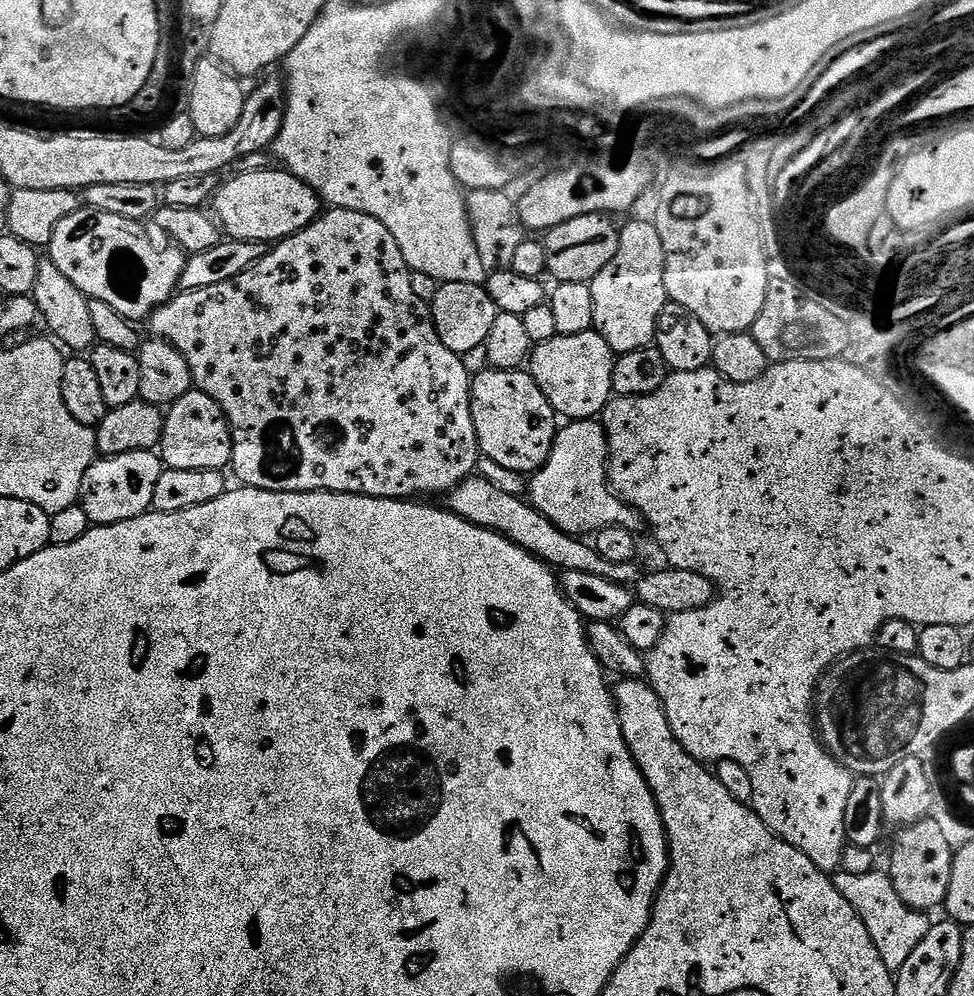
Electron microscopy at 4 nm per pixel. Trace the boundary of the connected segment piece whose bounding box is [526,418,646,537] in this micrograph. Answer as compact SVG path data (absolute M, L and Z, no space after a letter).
M599 419L574 420L564 425L557 431L556 441L550 450L550 458L537 472L531 473L526 484L526 496L532 507L537 508L554 526L572 536L583 537L584 532L595 534L610 526L622 526L634 533L645 527L646 521L635 508L616 495L608 478L608 434L604 431L603 423Z

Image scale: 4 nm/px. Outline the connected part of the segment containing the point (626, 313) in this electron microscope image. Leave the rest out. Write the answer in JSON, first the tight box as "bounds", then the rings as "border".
{"bounds":[590,219,670,354],"border":[[[651,219],[632,220],[620,228],[618,250],[614,258],[602,266],[598,275],[590,281],[594,294],[594,328],[612,347],[613,353],[623,354],[630,350],[647,348],[655,341],[658,318],[662,310],[670,303],[666,290],[666,274],[664,273],[664,251],[662,238],[658,238],[658,230]]]}

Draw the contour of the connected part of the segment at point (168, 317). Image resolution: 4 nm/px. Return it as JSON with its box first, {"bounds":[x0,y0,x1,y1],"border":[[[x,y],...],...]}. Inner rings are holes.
{"bounds":[150,207,482,500],"border":[[[329,207],[327,210],[321,211],[313,224],[306,226],[301,232],[294,233],[293,236],[287,236],[285,240],[279,241],[275,246],[269,247],[267,254],[257,264],[250,266],[250,270],[242,270],[242,274],[238,274],[238,278],[230,278],[230,282],[218,282],[218,286],[202,286],[202,290],[177,291],[172,299],[167,300],[161,308],[157,308],[152,313],[150,317],[150,325],[152,324],[151,335],[158,340],[167,340],[169,344],[173,344],[179,349],[190,366],[193,385],[199,391],[205,392],[210,398],[214,398],[214,402],[218,402],[218,406],[224,412],[225,418],[228,419],[228,424],[232,428],[232,463],[230,468],[231,471],[236,471],[236,476],[240,479],[237,481],[241,485],[250,488],[261,488],[262,490],[274,490],[275,492],[353,492],[359,496],[377,496],[383,500],[398,500],[419,497],[416,496],[419,492],[447,494],[477,471],[482,459],[482,453],[478,442],[478,434],[474,430],[472,376],[466,370],[461,353],[450,350],[450,346],[446,346],[442,342],[442,338],[438,338],[438,330],[434,326],[429,301],[420,297],[420,292],[416,289],[416,284],[412,279],[414,279],[414,273],[409,268],[406,258],[402,258],[402,250],[398,248],[398,242],[394,238],[394,234],[378,218],[358,210]]]}

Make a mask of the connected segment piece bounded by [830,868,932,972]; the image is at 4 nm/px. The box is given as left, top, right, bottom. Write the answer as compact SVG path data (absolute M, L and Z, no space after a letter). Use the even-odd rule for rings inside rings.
M837 869L831 875L833 888L855 908L857 919L860 919L864 927L874 939L878 952L882 955L888 969L897 972L914 952L918 943L922 942L929 933L932 922L927 913L918 912L906 907L902 898L894 888L892 877L889 873L873 870L866 874L849 874L843 869Z

